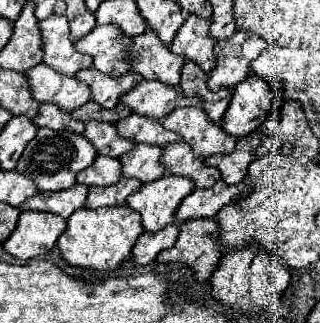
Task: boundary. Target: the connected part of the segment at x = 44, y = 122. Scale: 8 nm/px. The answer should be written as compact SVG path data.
M43 103L39 107L39 115L33 119L33 123L35 123L35 127L49 127L55 131L67 129L73 133L83 133L83 129L85 129L85 125L81 121L71 119L71 113L65 113L51 103Z

